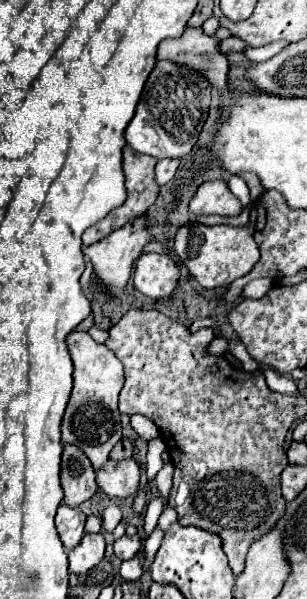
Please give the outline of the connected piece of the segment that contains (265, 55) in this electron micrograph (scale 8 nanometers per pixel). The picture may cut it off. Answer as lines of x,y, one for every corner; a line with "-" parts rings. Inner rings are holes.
280,40
259,48
247,46
243,53
249,60
252,60
253,62
264,62
274,55
278,54
288,45
289,42

